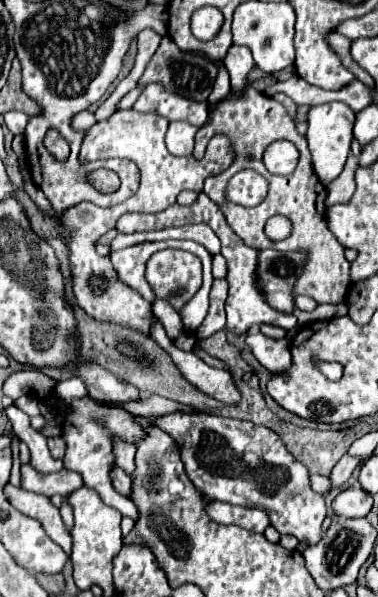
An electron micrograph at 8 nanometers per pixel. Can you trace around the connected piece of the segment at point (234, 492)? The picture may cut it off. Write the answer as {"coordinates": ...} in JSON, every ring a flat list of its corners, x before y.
{"coordinates":[[176,411,150,419,178,443,186,475,200,493,214,501,258,507,268,513,278,533,290,533,300,541,306,539,310,545,320,541,320,525,326,517,324,497,310,489,308,469,286,451,274,431,250,421,202,411]]}

